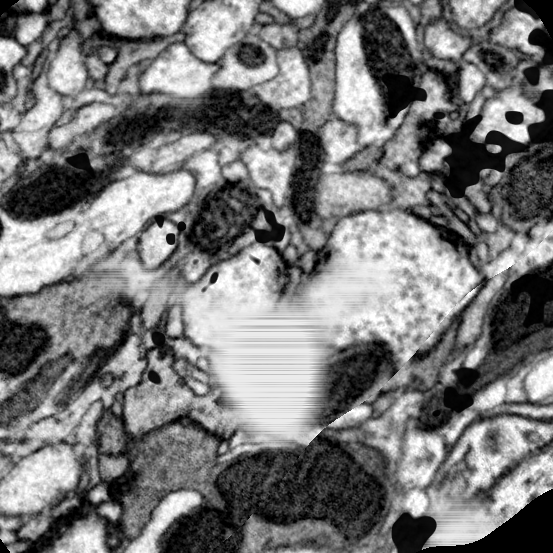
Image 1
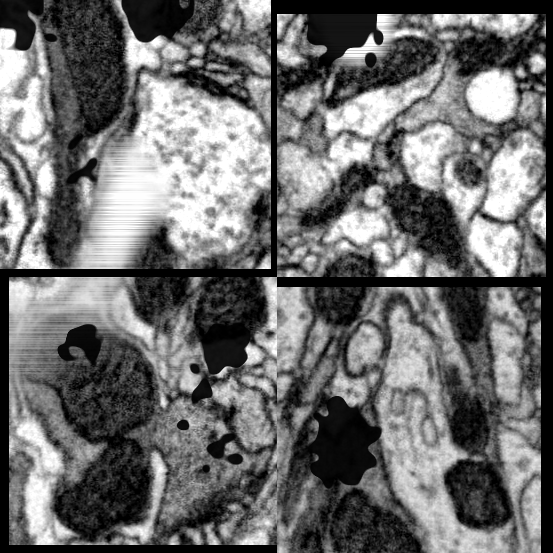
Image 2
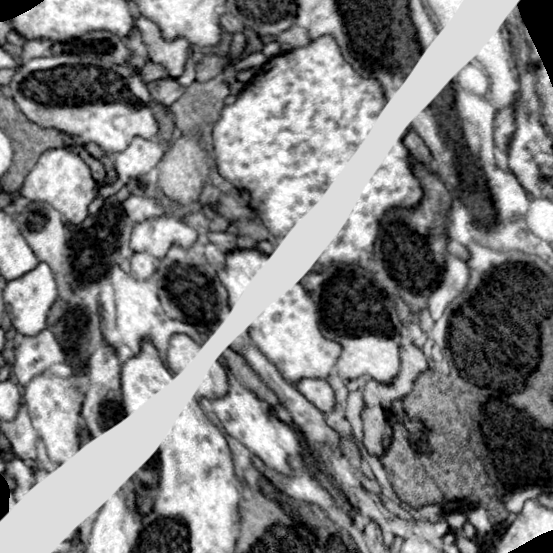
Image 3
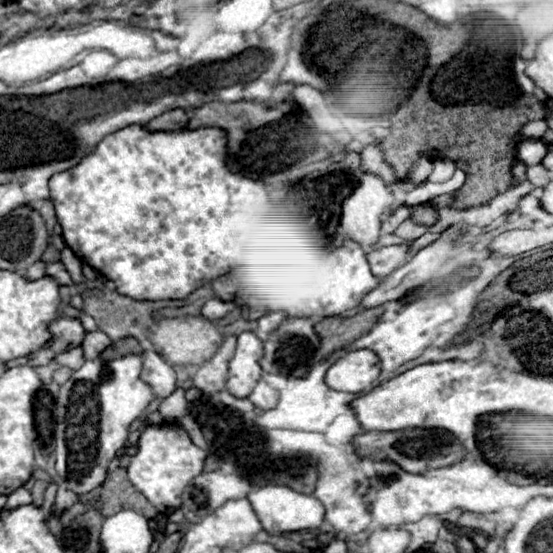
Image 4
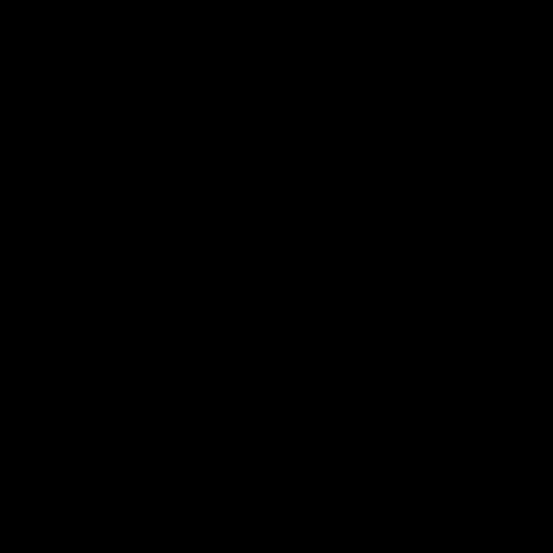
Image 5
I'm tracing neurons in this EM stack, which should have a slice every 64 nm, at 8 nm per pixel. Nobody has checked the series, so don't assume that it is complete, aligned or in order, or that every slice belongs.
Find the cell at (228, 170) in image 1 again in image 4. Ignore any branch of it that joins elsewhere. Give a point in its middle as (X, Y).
(264, 396)

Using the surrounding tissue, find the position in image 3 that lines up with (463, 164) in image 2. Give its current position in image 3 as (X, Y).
(39, 209)

